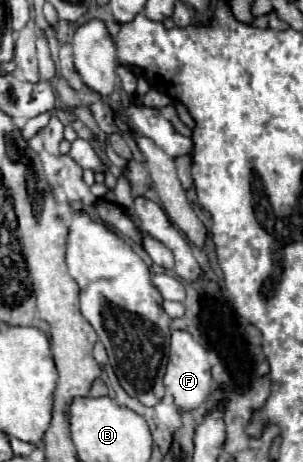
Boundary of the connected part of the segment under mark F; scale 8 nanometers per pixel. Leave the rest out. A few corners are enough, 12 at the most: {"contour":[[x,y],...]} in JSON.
{"contour":[[185,330],[171,332],[167,392],[181,410],[211,394],[207,350]]}

